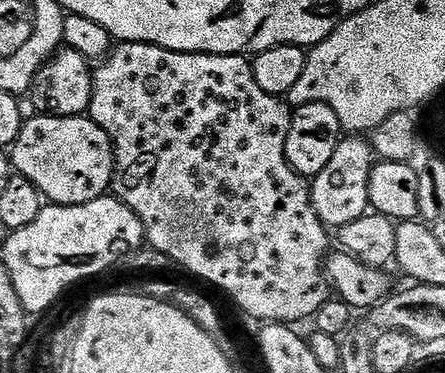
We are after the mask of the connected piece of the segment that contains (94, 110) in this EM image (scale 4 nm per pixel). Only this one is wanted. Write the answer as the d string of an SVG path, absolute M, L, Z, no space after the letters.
M117 43L92 73L92 101L87 115L99 128L106 130L112 140L116 150L116 175L110 192L117 200L130 206L134 214L138 214L147 247L168 255L177 269L185 268L190 275L221 288L246 315L253 316L259 322L296 326L299 320L311 321L317 310L330 299L326 271L326 261L330 255L330 229L320 221L314 210L309 181L298 175L286 158L286 134L292 112L281 97L266 94L266 90L254 82L252 60L247 55L215 56L209 52L175 52L153 44Z

